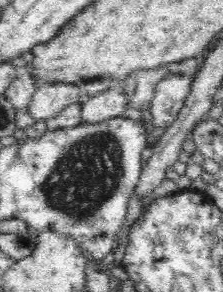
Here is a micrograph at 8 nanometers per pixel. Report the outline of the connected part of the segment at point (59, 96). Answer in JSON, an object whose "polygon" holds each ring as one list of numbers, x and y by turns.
{"polygon":[[45,83,33,92,28,105,29,115,36,121,43,121,59,115,65,107,77,103,80,85,68,83]]}

